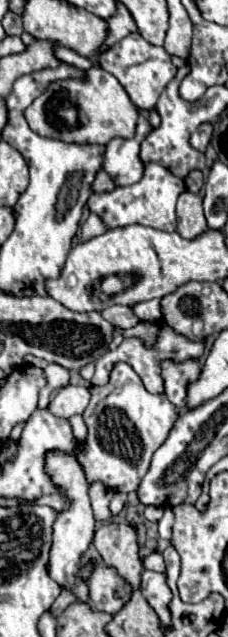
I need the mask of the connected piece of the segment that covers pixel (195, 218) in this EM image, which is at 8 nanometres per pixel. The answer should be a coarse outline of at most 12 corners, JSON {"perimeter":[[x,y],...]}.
{"perimeter":[[185,191],[177,201],[177,231],[195,239],[209,231],[201,195]]}

